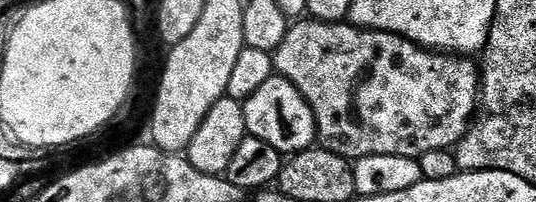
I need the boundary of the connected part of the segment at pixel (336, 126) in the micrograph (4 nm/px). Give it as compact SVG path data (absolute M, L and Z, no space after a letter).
M297 20L288 27L285 39L275 53L275 70L280 77L286 78L307 100L311 112L317 121L317 137L320 145L332 154L338 154L346 160L356 160L363 156L403 156L420 159L421 155L432 150L449 150L456 147L474 121L477 106L479 110L479 91L481 80L479 66L472 62L472 57L458 56L453 52L434 52L432 49L418 46L416 42L400 38L398 34L388 34L382 30L366 30L350 24L348 21L319 22L316 20Z

